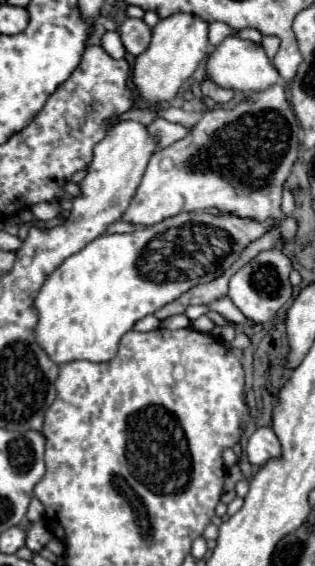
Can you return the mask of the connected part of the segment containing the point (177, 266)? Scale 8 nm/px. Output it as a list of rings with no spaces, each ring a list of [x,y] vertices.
[[[181,213],[169,217],[153,227],[141,227],[133,233],[103,233],[81,251],[67,257],[51,275],[47,275],[41,291],[37,293],[33,307],[39,315],[35,325],[35,341],[57,365],[77,359],[101,363],[117,355],[121,337],[145,315],[155,313],[165,303],[171,303],[181,293],[199,283],[209,283],[231,263],[237,255],[257,237],[267,233],[275,225],[275,219],[255,221],[235,215],[213,217],[209,213]]]

